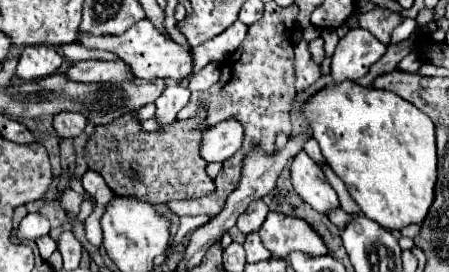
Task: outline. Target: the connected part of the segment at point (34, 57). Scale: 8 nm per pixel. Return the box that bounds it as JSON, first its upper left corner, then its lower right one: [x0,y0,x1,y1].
[16,46,64,80]

